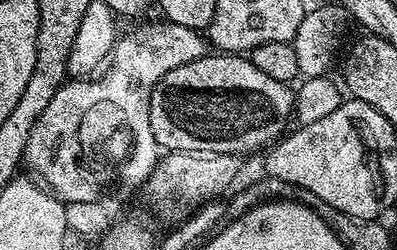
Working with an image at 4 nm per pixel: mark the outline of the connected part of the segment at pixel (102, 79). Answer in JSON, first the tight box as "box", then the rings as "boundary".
{"box":[24,21,207,203],"boundary":[[[168,21],[160,22],[147,24],[142,31],[134,33],[133,39],[118,38],[111,56],[113,68],[110,71],[102,70],[96,77],[73,77],[62,83],[55,97],[51,97],[51,105],[47,105],[47,109],[39,113],[39,121],[31,125],[31,137],[27,137],[25,146],[24,166],[29,166],[34,171],[30,172],[62,203],[100,200],[109,167],[117,166],[117,179],[123,186],[140,188],[157,165],[159,148],[155,133],[151,133],[149,116],[151,93],[168,71],[201,59],[207,53],[207,39],[202,32]]]}

